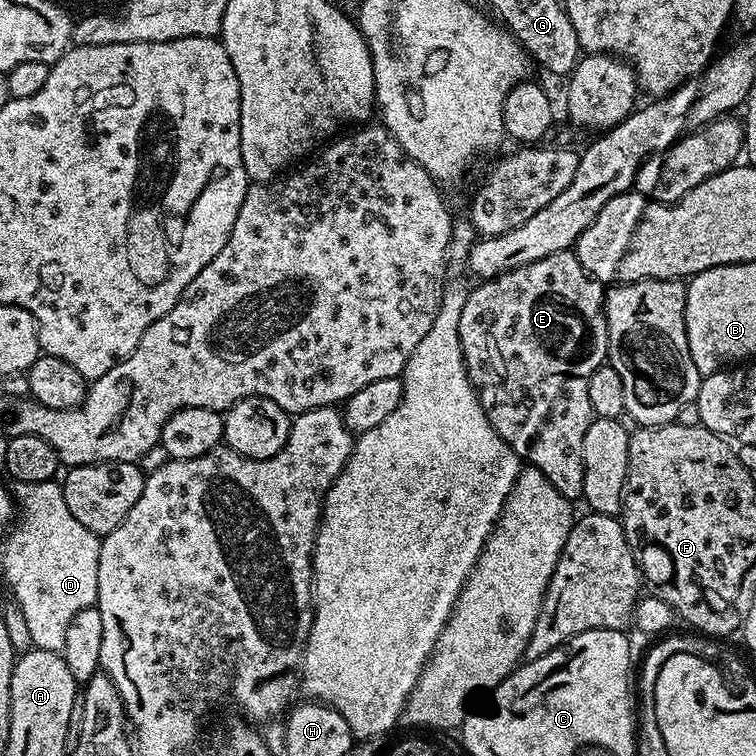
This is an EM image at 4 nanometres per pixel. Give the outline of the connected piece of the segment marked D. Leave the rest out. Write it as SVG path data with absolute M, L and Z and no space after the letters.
M59 483L21 484L14 488L18 519L4 544L4 580L11 599L22 606L33 648L63 653L66 628L80 610L93 607L98 594L101 537L93 532L68 532L69 517Z

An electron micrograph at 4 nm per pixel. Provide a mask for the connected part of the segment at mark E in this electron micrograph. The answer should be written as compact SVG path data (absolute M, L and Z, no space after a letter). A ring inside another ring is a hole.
M575 251L550 254L546 258L538 258L529 264L523 264L517 268L503 272L501 276L494 276L476 285L469 291L466 298L466 306L462 306L462 322L458 322L458 334L462 344L464 365L468 371L470 382L476 388L476 396L480 400L482 410L494 426L494 430L518 454L526 464L532 464L538 470L542 470L544 477L568 500L576 502L584 495L584 463L582 462L582 441L586 438L586 430L592 425L593 415L590 406L590 394L588 393L588 379L594 370L598 370L600 364L608 358L608 323L604 317L605 285L594 279L578 262Z

